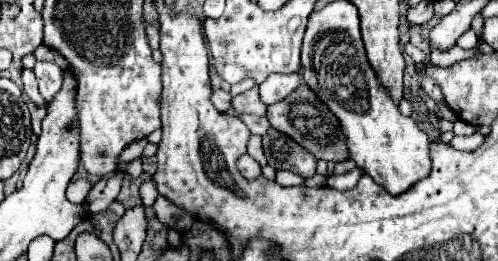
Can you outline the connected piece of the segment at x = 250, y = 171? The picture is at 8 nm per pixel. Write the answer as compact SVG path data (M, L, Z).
M248 154L240 156L240 158L236 160L236 166L238 166L240 174L242 174L244 178L248 178L248 180L254 180L254 178L258 178L258 176L262 174L262 172L260 172L260 164L258 164L254 158L250 158Z

